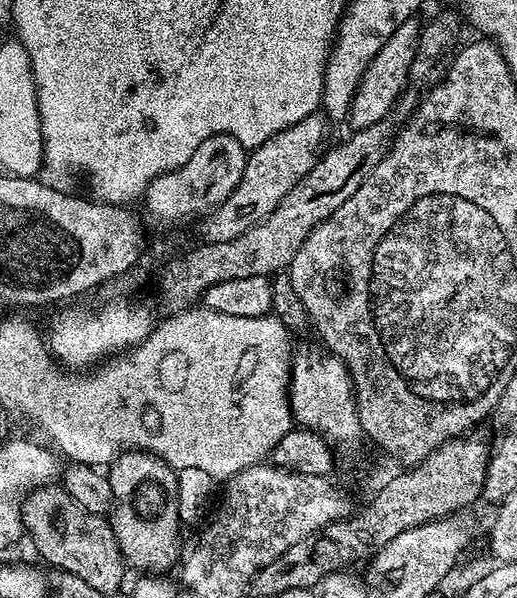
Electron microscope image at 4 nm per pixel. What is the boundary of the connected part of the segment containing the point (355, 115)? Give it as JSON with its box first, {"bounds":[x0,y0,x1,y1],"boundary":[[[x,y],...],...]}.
{"bounds":[350,17,422,128],"boundary":[[[413,17],[402,21],[402,25],[398,25],[398,29],[394,29],[390,41],[386,41],[386,45],[382,45],[382,49],[378,49],[374,61],[370,61],[370,65],[364,74],[364,80],[358,85],[358,89],[352,98],[350,120],[352,119],[353,124],[351,126],[353,128],[369,127],[378,121],[382,121],[399,103],[401,95],[409,86],[412,62],[420,44],[422,23],[421,20],[418,20],[419,18]]]}

